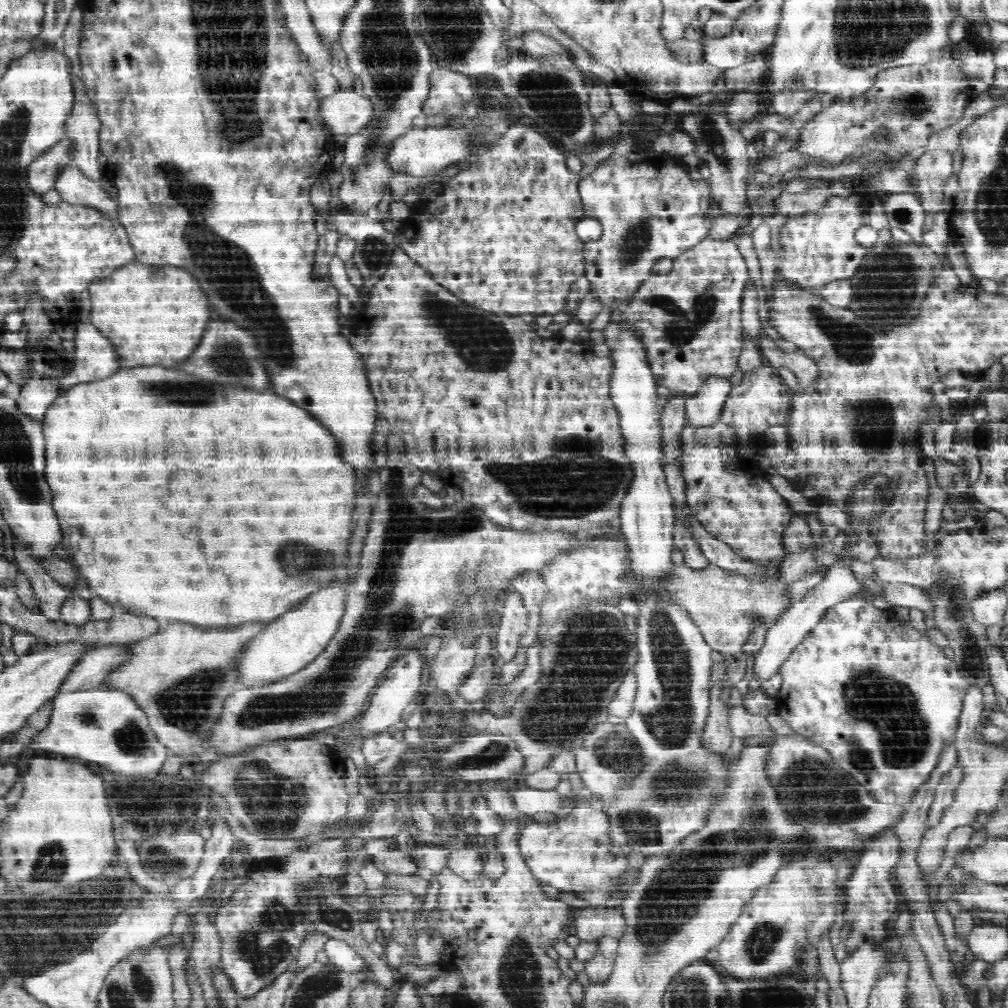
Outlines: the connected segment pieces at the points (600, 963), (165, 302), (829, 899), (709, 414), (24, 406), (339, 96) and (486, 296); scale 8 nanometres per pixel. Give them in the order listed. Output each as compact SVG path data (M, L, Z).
M600 938L598 951L592 960L585 962L585 972L588 975L590 986L605 984L613 971L617 953L617 942L613 938Z
M135 262L116 269L110 278L98 280L88 288L91 305L91 322L96 330L112 344L113 358L120 369L134 366L180 366L200 346L212 318L206 302L206 294L198 288L196 280L178 267L140 266Z
M824 858L824 860L800 860L800 864L788 864L788 866L780 868L780 870L776 872L776 876L774 876L774 880L772 880L772 882L760 885L753 892L753 895L749 898L749 901L741 908L740 914L736 917L736 920L729 928L728 934L720 941L720 944L717 944L715 947L718 951L718 956L716 958L715 964L719 970L726 975L730 975L739 979L744 977L763 977L771 974L782 973L790 969L790 967L797 962L796 954L798 954L801 944L806 939L810 939L810 941L816 941L818 936L822 935L824 930L829 929L832 922L834 921L837 905L835 899L836 895L838 894L836 891L838 888L836 888L836 885L834 884L834 882L837 880L836 871L837 866L833 864L833 861L830 860L830 858Z
M714 373L704 375L698 388L687 396L685 416L696 426L712 424L731 386L728 376Z
M29 379L21 386L20 394L15 403L24 416L32 420L42 421L49 408L58 398L57 383L51 380Z
M336 87L326 96L320 96L316 105L318 116L332 129L333 135L356 134L374 116L368 98L360 96L350 87Z
M512 120L510 130L500 136L488 151L475 157L470 164L460 168L455 172L455 175L450 177L449 182L443 185L443 189L436 200L428 201L426 206L418 208L416 214L412 213L407 220L400 222L401 229L395 234L400 249L414 262L422 266L438 284L448 288L454 296L458 296L466 304L476 306L480 310L494 312L494 314L506 314L506 316L534 314L534 312L538 312L538 314L552 312L554 314L554 312L562 310L566 306L566 298L570 294L572 284L585 275L582 251L584 241L580 239L578 232L576 232L576 224L579 224L580 220L585 218L582 195L579 191L581 178L579 172L574 172L574 170L568 168L568 164L566 164L567 155L568 152L563 153L560 148L556 148L556 145L547 136L542 136L540 132Z

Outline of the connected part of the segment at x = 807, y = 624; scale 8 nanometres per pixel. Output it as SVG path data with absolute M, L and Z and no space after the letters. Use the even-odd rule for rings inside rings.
M840 558L839 562L830 565L828 576L826 579L812 588L804 598L800 598L793 606L784 612L776 624L773 624L765 636L765 644L763 648L754 656L754 664L752 664L752 674L748 678L749 692L758 692L762 690L762 684L771 682L775 674L779 673L781 664L790 656L790 652L794 650L794 646L804 638L805 632L815 625L830 606L838 604L841 600L858 594L860 585L854 581L852 573L847 569L848 558Z

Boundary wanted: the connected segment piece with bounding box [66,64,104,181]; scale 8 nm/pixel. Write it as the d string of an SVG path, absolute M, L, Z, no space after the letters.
M68 64L67 69L72 85L72 95L74 95L66 134L66 137L73 138L76 143L76 158L72 165L98 181L103 178L98 156L101 152L101 129L104 126L99 116L99 106L89 96L84 77L74 74L71 64Z

